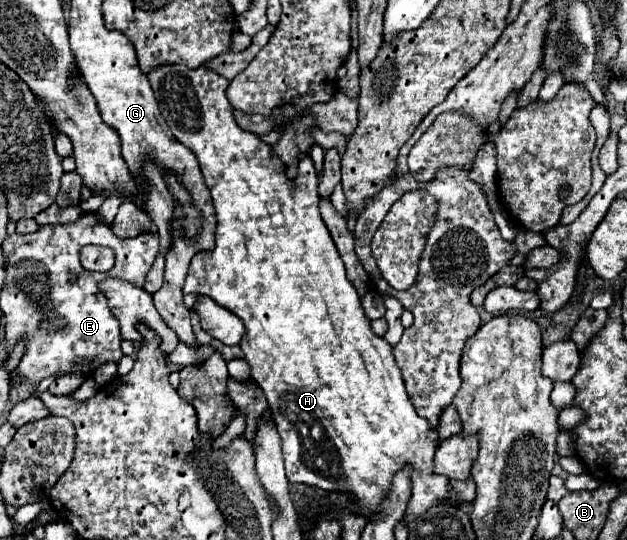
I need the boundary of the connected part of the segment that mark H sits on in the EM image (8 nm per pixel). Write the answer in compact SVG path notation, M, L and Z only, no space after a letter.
M159 64L155 68L151 68L151 72L147 74L149 78L149 84L155 92L155 98L161 106L161 114L165 118L165 122L169 124L171 132L175 134L175 138L185 144L199 160L201 164L201 172L203 172L203 178L207 182L207 188L211 192L211 200L213 200L213 206L215 206L215 216L217 216L217 228L215 228L215 248L205 252L205 254L195 254L193 260L191 260L191 266L189 266L189 272L187 272L187 278L185 278L185 286L183 286L183 292L189 294L189 292L195 292L195 294L203 294L203 296L209 296L213 298L219 306L231 310L235 316L239 316L247 328L243 340L239 342L243 354L245 354L245 360L247 364L251 366L251 378L255 378L255 382L263 388L265 396L267 396L267 402L269 402L269 408L271 408L271 416L277 424L277 432L281 436L281 446L283 446L283 458L285 458L285 472L287 472L287 480L289 482L305 482L305 484L311 484L311 486L319 486L323 490L337 490L337 492L351 492L357 500L359 500L359 514L365 516L367 520L371 520L371 516L377 512L379 508L379 502L381 498L387 494L387 488L391 488L391 478L393 474L405 466L405 464L411 464L413 466L413 474L411 474L411 484L413 484L413 496L409 500L409 506L407 506L407 514L405 514L405 522L409 520L415 520L417 516L421 516L427 508L435 506L439 500L443 500L449 492L449 480L445 476L439 476L433 472L433 454L435 454L435 448L439 444L437 440L437 432L433 432L429 428L429 422L425 418L421 418L407 392L405 392L405 384L403 384L403 376L401 376L401 370L393 358L393 352L391 352L391 344L373 334L371 328L367 326L369 324L369 318L363 314L363 308L361 308L361 300L359 300L359 294L357 290L353 288L353 284L347 280L345 276L345 266L341 262L341 256L333 244L333 238L327 230L327 226L323 224L321 220L321 214L319 214L319 208L317 208L317 202L319 202L319 194L317 194L317 172L315 172L315 166L313 166L313 160L309 154L303 154L299 164L297 164L297 176L291 180L287 176L287 168L285 164L271 152L271 146L267 142L263 142L257 134L253 132L245 132L239 128L239 124L235 122L235 116L233 116L233 108L229 104L229 100L225 98L225 90L229 86L229 80L213 70L209 70L207 66L199 66L195 70L189 70L185 64Z

